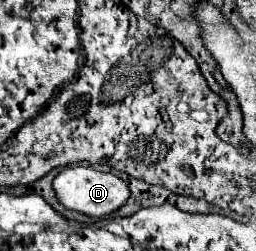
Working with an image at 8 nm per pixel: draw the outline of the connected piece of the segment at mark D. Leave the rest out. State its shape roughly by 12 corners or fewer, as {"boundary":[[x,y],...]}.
{"boundary":[[63,169],[53,189],[67,209],[101,217],[131,197],[117,175]]}

